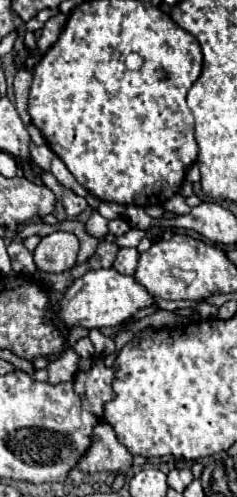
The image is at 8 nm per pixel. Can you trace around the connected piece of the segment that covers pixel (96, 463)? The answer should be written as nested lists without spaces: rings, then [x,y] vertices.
[[[101,421],[93,433],[93,445],[79,461],[81,471],[95,473],[95,471],[127,471],[131,467],[131,453],[117,441],[115,431],[109,423]]]

